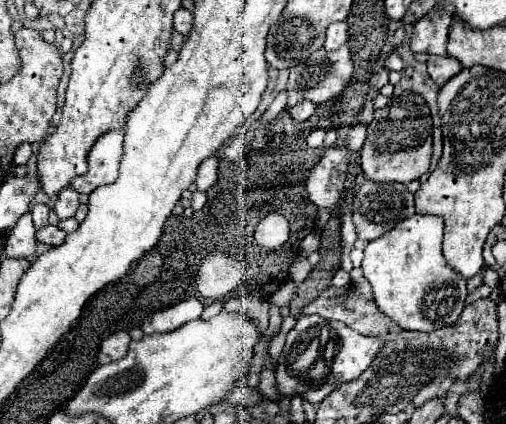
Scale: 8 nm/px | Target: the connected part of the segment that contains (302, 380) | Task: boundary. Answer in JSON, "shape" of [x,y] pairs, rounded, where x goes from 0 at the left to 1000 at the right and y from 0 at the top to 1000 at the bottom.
{"shape":[[[626,741],[595,745],[583,774],[567,788],[567,807],[547,863],[547,910],[563,934],[595,934],[607,948],[630,953],[650,934],[674,901],[709,892],[741,840],[757,825],[761,807],[749,797],[717,792],[674,759],[642,755]]]}

